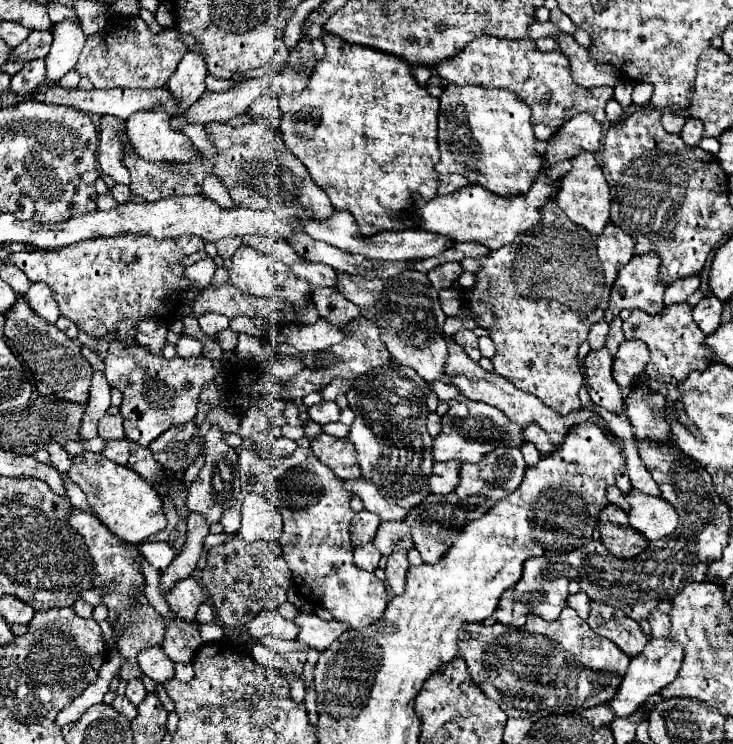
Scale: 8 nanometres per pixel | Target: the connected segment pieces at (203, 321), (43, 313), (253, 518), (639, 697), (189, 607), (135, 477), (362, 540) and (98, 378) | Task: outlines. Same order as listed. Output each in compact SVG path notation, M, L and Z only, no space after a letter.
M208 312L208 314L204 314L204 316L198 318L200 328L202 328L206 334L210 334L210 336L214 336L214 334L216 334L218 330L222 330L222 328L228 328L228 322L230 322L230 318L222 316L222 314L216 314L216 312Z
M32 284L30 290L24 294L30 310L42 318L48 324L54 324L60 318L60 310L56 306L56 300L52 298L52 290L44 284Z
M246 494L242 502L242 526L238 536L246 542L278 540L282 534L280 512L260 494Z
M650 638L648 646L636 658L630 660L630 666L628 666L612 702L608 702L606 706L612 710L614 718L630 716L648 700L648 696L658 694L664 686L668 686L676 678L680 666L682 666L682 648L678 644L664 640L664 638Z
M190 576L190 578L184 578L184 582L178 582L168 592L166 600L168 600L168 606L176 618L194 620L200 604L204 604L208 600L208 596L200 588L200 584Z
M84 452L74 458L74 464L68 470L68 476L86 494L92 514L118 538L132 542L132 544L140 544L142 540L146 540L152 534L166 528L166 518L162 512L160 496L134 470L128 470L114 462L108 462L108 458L104 458L102 454Z
M358 512L352 518L352 526L350 526L352 544L354 546L368 544L374 538L374 534L376 534L378 524L380 524L380 518L376 514L372 514L372 512Z
M92 368L92 384L90 384L90 392L88 392L88 406L86 406L86 414L82 418L82 428L80 428L82 438L90 440L90 438L98 436L96 424L106 414L108 408L110 408L108 380L104 378L104 374L100 370Z

